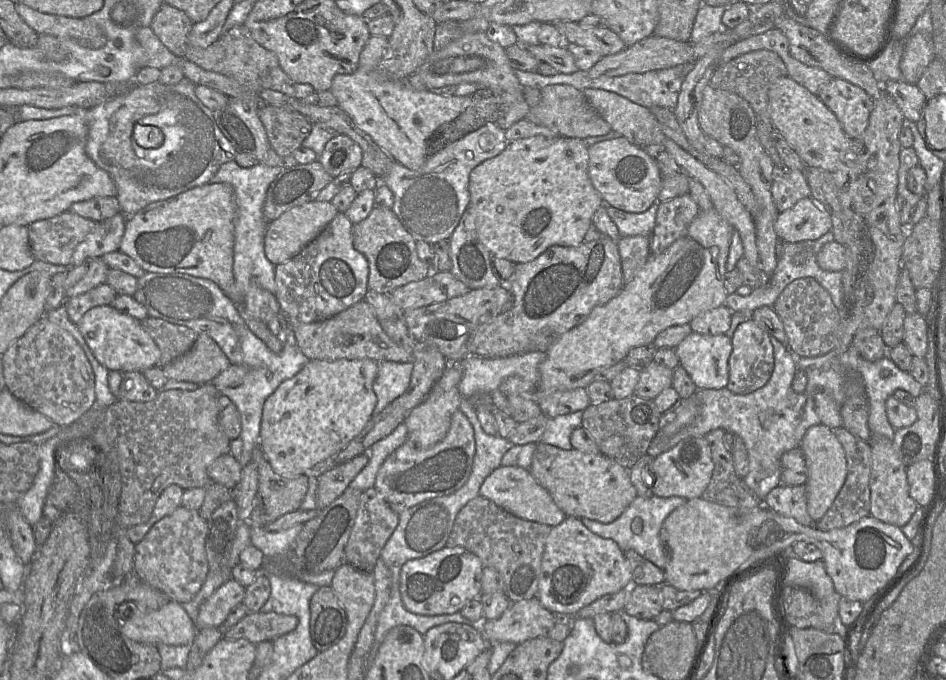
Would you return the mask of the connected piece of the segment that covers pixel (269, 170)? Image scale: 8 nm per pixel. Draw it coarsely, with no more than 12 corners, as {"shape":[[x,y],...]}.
{"shape":[[222,164],[210,181],[234,191],[232,271],[241,305],[252,285],[274,294],[264,253],[268,187],[283,166]]}

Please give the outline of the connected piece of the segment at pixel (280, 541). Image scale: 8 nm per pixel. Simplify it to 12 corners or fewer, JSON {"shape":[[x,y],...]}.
{"shape":[[303,524],[271,532],[251,527],[251,543],[273,558],[285,554]]}

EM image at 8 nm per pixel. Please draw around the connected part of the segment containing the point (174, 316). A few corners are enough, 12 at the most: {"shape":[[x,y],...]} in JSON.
{"shape":[[137,279],[150,317],[211,337],[248,373],[220,390],[241,419],[242,467],[259,445],[263,405],[309,361],[272,352],[209,279]]}

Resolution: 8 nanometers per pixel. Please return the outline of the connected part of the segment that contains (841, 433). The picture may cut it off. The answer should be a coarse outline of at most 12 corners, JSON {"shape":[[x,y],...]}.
{"shape":[[843,426],[832,429],[844,448],[847,476],[822,531],[870,515],[871,448]]}

